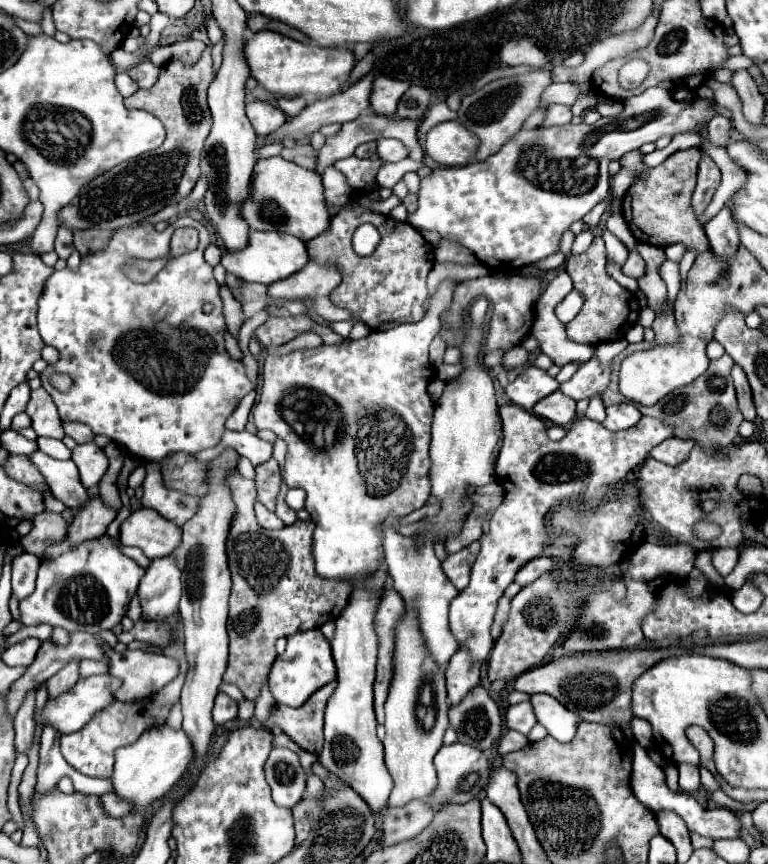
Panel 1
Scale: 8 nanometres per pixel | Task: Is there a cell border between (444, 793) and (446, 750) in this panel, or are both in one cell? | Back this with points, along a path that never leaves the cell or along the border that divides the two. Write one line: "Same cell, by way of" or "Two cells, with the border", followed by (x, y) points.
Same cell, by way of (454, 772)

